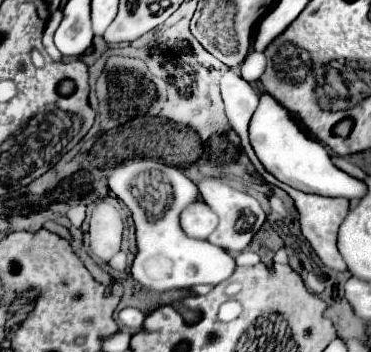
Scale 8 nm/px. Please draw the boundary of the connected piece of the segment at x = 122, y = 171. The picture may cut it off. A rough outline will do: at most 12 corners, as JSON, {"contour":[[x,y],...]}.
{"contour":[[134,158],[108,186],[136,218],[132,274],[156,292],[216,286],[236,262],[188,238],[198,186]]}

